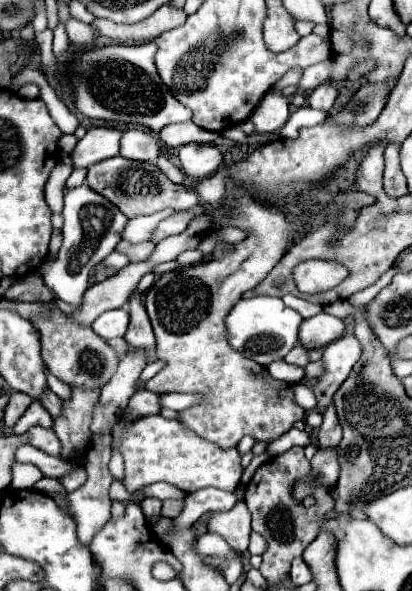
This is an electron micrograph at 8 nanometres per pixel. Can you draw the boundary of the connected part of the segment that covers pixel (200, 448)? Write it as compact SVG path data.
M146 415L138 417L128 429L116 423L114 437L118 435L124 435L120 453L124 457L124 485L130 493L158 481L170 483L184 493L196 493L206 487L234 491L240 485L242 467L236 449L218 449L172 419L162 415Z

